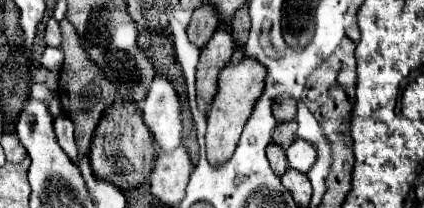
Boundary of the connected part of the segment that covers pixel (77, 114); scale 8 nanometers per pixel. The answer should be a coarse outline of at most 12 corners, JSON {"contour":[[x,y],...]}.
{"contour":[[61,21],[59,93],[87,153],[117,89]]}

